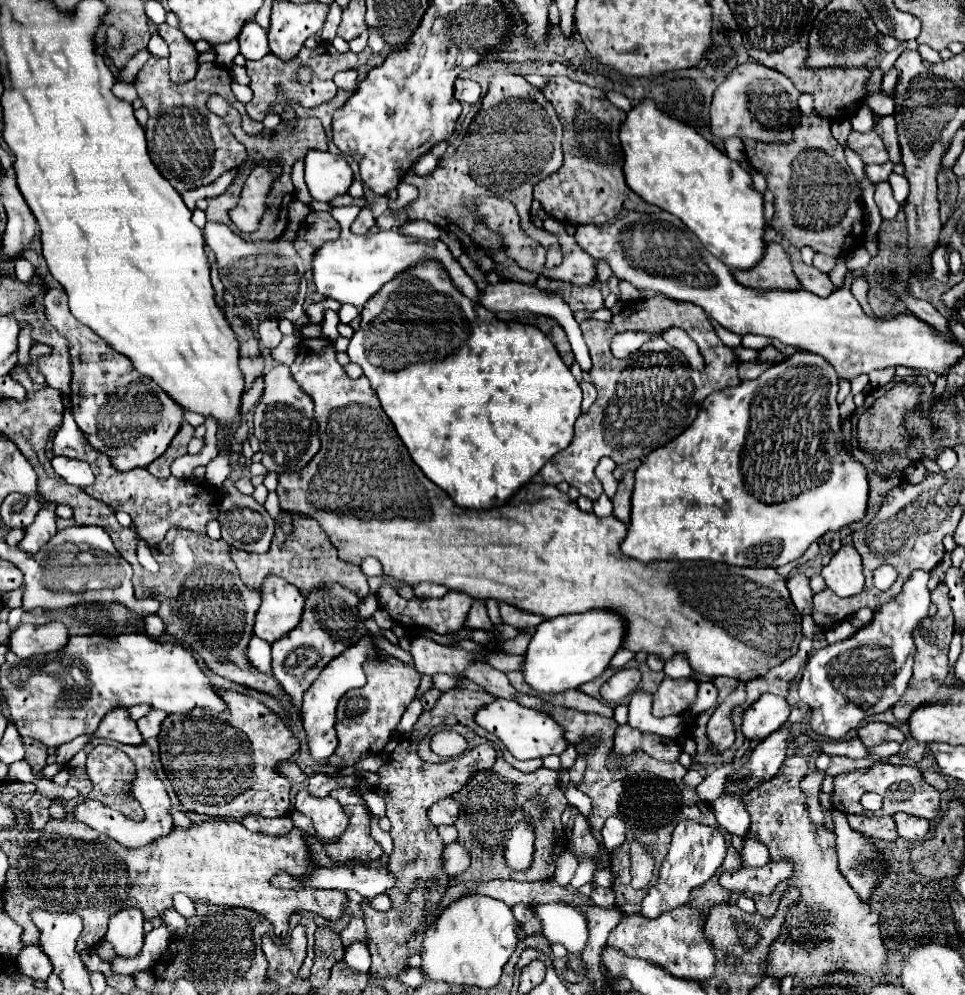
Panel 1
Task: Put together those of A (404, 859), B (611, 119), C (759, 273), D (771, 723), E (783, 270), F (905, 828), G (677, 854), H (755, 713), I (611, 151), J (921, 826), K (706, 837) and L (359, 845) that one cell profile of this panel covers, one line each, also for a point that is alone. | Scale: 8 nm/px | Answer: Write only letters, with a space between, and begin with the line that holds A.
A
B I
C E
D H
F J
G K
L

